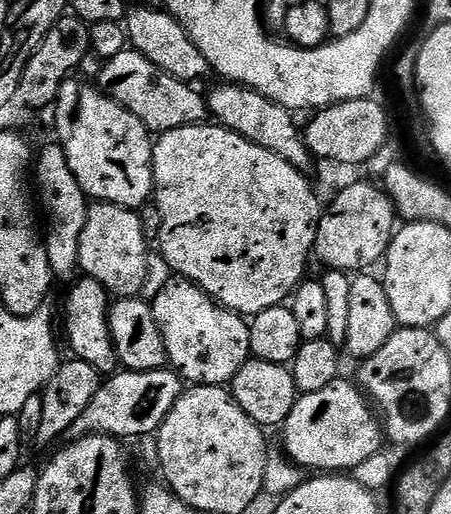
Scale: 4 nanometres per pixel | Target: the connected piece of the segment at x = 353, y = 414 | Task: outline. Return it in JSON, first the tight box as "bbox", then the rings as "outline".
{"bbox":[282,378,386,473],"outline":[[[338,378],[318,393],[301,394],[290,409],[290,417],[282,425],[282,447],[296,466],[313,467],[316,473],[350,473],[366,457],[382,450],[386,436],[381,420],[372,416],[373,404],[355,382],[347,383],[346,379]]]}

